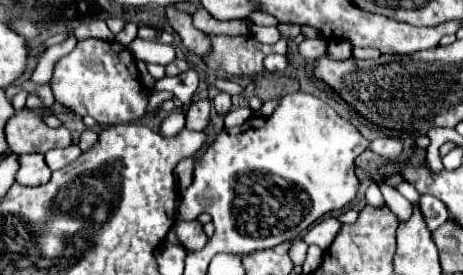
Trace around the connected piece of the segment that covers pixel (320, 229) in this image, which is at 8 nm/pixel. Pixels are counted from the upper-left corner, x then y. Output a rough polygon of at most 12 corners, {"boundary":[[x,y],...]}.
{"boundary":[[326,216],[306,232],[304,242],[326,250],[340,224]]}

